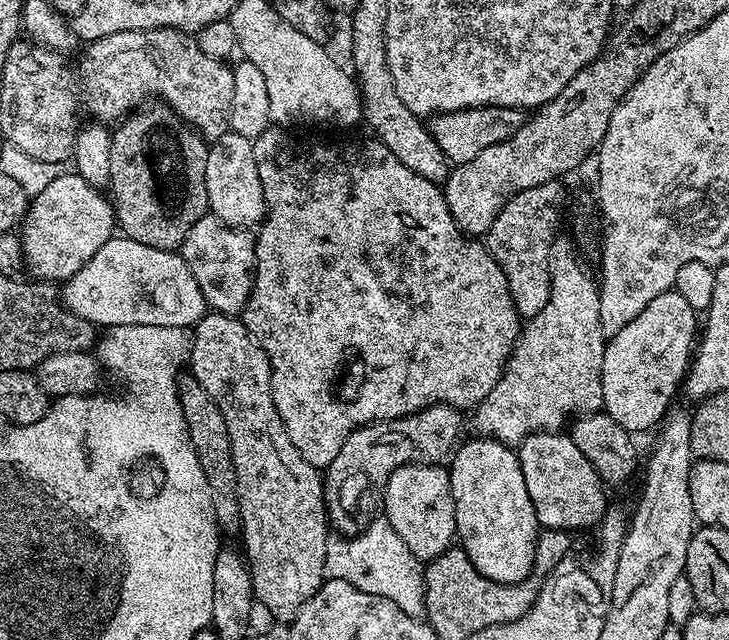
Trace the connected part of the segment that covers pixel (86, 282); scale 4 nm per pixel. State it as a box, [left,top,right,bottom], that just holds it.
[62,234,206,330]

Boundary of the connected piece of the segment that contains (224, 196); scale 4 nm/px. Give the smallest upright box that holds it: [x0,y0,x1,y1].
[206,130,266,230]

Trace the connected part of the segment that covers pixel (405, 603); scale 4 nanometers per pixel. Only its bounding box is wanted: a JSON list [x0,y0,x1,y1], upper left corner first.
[325,518,425,618]

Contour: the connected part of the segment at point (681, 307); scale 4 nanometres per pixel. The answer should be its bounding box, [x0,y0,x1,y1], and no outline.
[602,290,698,434]

